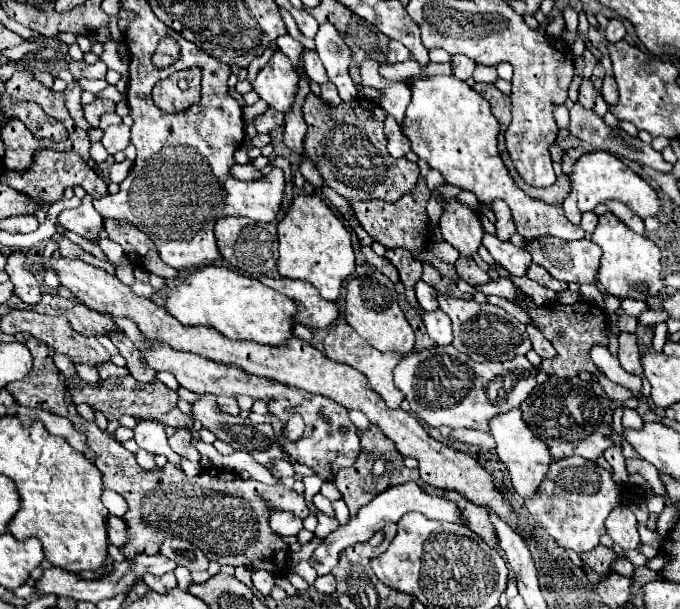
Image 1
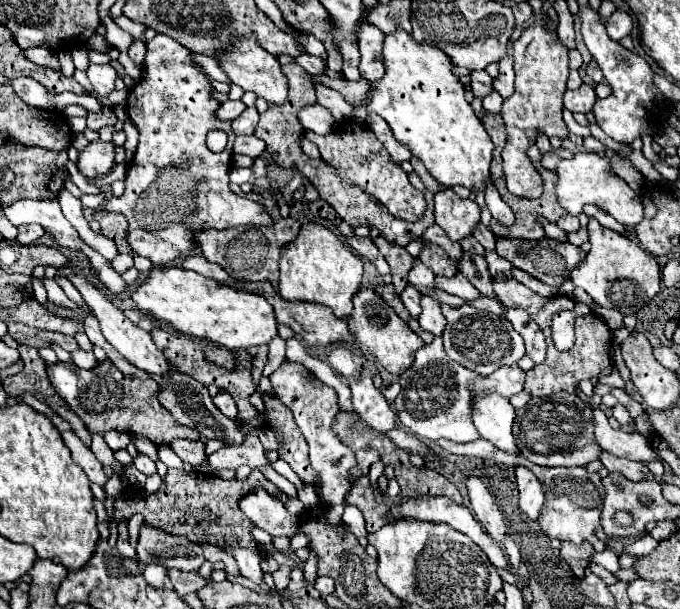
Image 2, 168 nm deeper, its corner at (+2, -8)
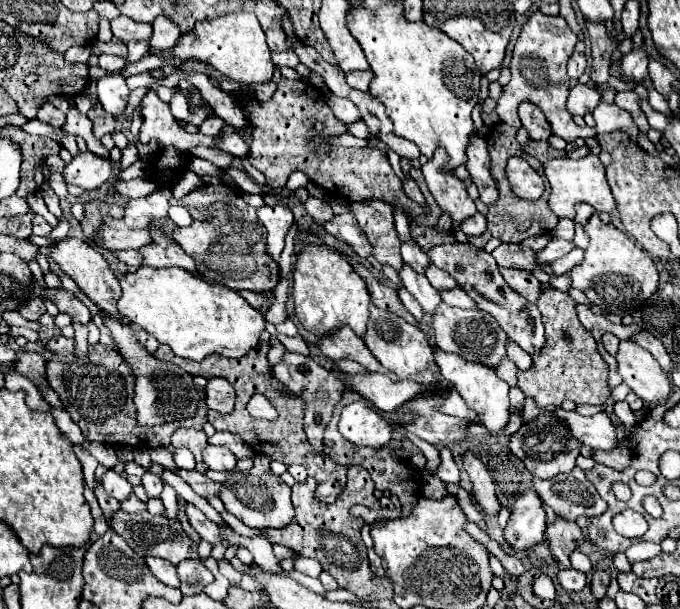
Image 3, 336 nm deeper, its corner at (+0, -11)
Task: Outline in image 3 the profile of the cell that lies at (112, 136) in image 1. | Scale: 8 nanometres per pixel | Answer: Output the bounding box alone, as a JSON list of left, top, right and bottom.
[62,151,112,189]

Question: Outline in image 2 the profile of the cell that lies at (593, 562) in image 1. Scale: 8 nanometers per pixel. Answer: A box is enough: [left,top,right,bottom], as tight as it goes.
[560,542,594,578]

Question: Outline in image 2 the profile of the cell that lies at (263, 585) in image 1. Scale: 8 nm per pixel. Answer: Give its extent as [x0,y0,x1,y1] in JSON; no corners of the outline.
[230,548,264,584]

